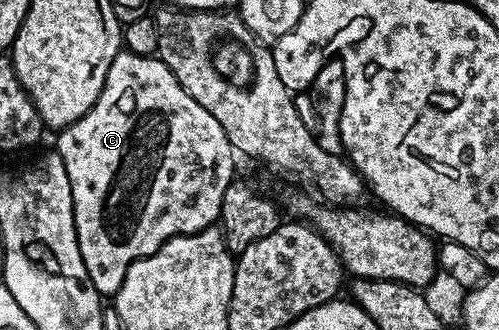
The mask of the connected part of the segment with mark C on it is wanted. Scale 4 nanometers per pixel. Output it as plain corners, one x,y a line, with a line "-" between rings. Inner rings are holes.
122,51
115,55
111,67
107,71
107,79
103,83
103,91
99,91
99,99
95,99
93,106
83,114
75,123
71,123
66,129
56,134
57,145
55,152
63,159
67,167
67,179
71,179
71,195
73,196
73,218
75,219
75,231
79,239
79,255
83,255
83,267
87,267
87,275
100,293
102,298
112,298
119,291
131,263
135,263
141,257
150,257
163,243
167,243
173,237
182,237
198,233
204,229
216,226
221,216
221,204
223,203
223,191
235,179
233,173
233,157
235,150
233,144
227,139
223,127
219,127
219,119
207,111
207,107
199,107
187,91
175,79
175,75
162,63
160,57
144,57
128,51

